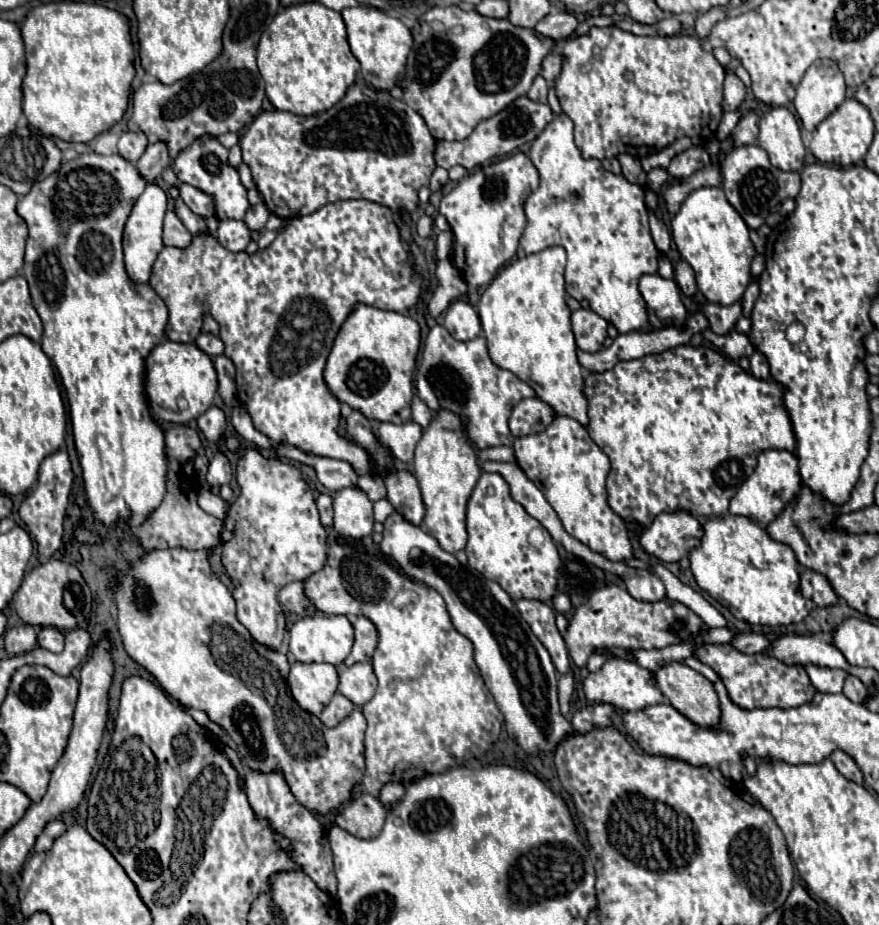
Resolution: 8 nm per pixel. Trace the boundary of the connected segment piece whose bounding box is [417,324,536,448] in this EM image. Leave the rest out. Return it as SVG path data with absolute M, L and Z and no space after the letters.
M433 326L425 338L421 364L417 368L417 396L433 410L451 410L467 418L469 440L477 448L511 446L515 442L509 432L509 416L513 406L523 398L536 397L529 384L513 372L495 366L487 354L485 336L459 342L443 326Z

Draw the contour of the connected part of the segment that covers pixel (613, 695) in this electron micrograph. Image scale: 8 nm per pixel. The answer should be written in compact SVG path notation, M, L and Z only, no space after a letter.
M621 658L605 660L605 664L597 672L585 678L583 690L591 702L607 702L621 710L643 710L647 706L655 706L665 700L665 696L657 688L655 676L649 670L641 668L637 662L627 662Z

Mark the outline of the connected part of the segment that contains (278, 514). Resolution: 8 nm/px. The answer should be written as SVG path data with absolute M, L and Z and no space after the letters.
M243 448L239 452L235 468L239 496L227 508L219 544L227 574L239 582L233 592L239 622L257 642L275 650L285 634L285 616L277 598L279 590L289 582L305 580L327 562L327 532L319 524L313 494L299 492L299 488L303 490L303 478L295 480L295 472L291 470L295 466L279 458L263 458L255 448Z

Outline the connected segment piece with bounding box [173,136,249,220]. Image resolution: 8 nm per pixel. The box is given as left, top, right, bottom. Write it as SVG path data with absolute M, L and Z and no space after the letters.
M213 136L197 138L191 146L187 146L185 150L181 150L177 154L177 158L173 160L173 172L175 172L175 176L181 182L191 184L191 186L195 186L195 188L199 188L199 190L215 196L217 220L229 220L229 218L243 220L243 216L245 216L245 212L249 208L247 190L239 182L237 170L233 170L227 164L227 150L225 150L225 146L217 138L213 138Z

